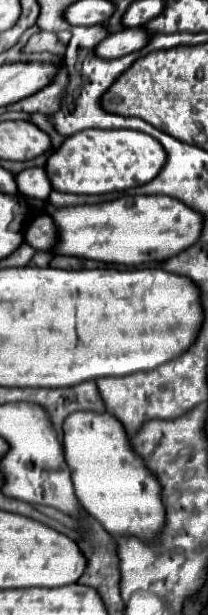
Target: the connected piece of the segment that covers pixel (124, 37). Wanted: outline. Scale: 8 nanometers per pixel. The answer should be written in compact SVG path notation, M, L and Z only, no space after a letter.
M125 28L121 32L115 32L107 38L103 38L95 46L95 56L103 58L103 60L127 56L127 54L143 48L143 44L147 44L147 36L149 34L143 28Z

